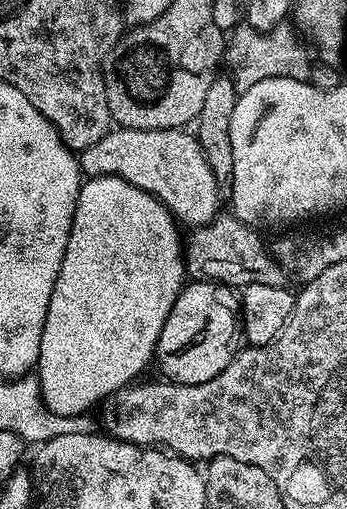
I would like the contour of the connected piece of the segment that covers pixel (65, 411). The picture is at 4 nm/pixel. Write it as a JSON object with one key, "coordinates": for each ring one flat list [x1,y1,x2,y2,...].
{"coordinates":[[117,175,97,178,87,178,83,185,79,187,79,195,77,196,77,208,73,212,73,228,69,232,69,244,65,248,65,260,61,260,61,272,57,272,57,280,53,288,53,296,49,296,49,312,45,316,45,328,41,332,41,352,39,353,39,365,37,367,37,377,40,384,40,394,43,397,45,405,49,411,56,413,57,416,71,417,78,414,86,414,93,411,95,406,98,407,104,400,114,396,122,386,130,386,140,377,139,373,146,368,147,365,152,365,155,349,157,348,157,340,161,336,161,328,165,328,165,320,169,320,169,312,173,312,173,304,177,300,177,296,183,290,185,279,188,277,187,264,185,261,185,242,181,237,179,238,179,230,181,231,180,223,177,221,174,214,167,209,165,204,161,204,159,200,153,197,149,192,145,192,125,181,124,178,119,178]]}

